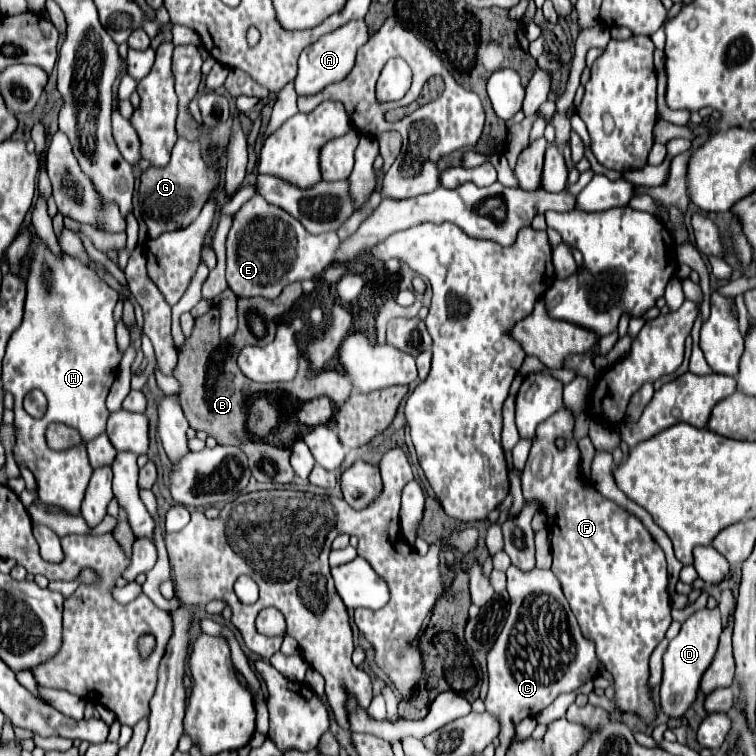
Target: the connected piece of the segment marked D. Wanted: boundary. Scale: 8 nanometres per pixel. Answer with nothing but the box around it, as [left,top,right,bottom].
[661,609,721,717]

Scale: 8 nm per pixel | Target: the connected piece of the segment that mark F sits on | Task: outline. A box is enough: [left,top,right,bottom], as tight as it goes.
[521,407,671,725]

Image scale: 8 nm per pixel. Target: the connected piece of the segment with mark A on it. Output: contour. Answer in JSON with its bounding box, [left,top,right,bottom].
[295,21,369,97]

